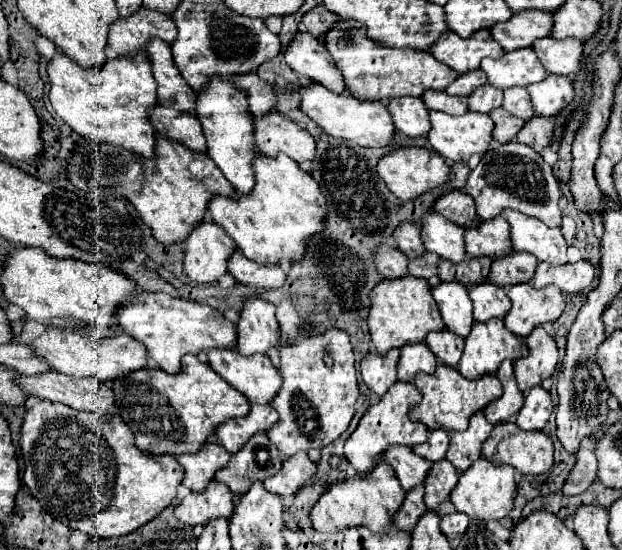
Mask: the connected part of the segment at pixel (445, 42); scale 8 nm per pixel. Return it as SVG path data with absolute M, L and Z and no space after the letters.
M487 29L475 33L475 37L469 37L467 41L463 41L457 33L449 31L437 41L437 45L429 49L429 53L437 61L455 69L459 75L479 69L479 63L485 57L501 59L505 55L505 51L491 39L491 33Z

